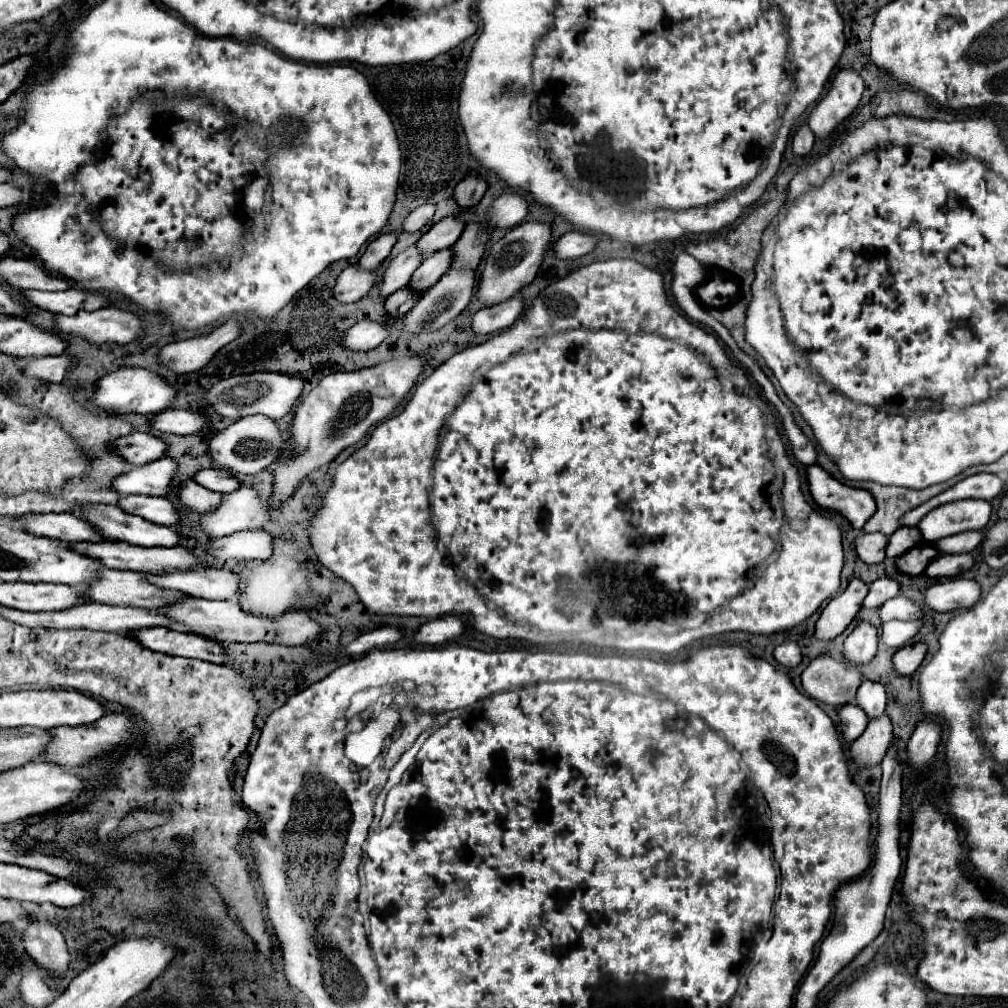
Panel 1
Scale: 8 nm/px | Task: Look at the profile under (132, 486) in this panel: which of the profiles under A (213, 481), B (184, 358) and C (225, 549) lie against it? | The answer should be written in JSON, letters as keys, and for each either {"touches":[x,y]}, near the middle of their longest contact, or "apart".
{"A":"apart","B":"apart","C":"apart"}

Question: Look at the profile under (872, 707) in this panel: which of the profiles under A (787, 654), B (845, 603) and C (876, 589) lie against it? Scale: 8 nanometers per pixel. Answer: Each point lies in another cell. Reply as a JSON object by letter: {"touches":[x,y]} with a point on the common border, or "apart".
{"A":"apart","B":"apart","C":"apart"}

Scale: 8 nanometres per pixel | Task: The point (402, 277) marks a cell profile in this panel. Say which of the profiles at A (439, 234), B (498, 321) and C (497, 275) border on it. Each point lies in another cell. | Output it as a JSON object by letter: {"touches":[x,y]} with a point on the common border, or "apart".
{"A":{"touches":[418,249]},"B":"apart","C":"apart"}

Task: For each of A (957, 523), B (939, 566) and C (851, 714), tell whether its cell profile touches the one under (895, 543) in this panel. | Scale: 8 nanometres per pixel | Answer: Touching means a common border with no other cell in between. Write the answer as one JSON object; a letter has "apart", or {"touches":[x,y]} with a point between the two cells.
{"A":{"touches":[920,532]},"B":"apart","C":"apart"}

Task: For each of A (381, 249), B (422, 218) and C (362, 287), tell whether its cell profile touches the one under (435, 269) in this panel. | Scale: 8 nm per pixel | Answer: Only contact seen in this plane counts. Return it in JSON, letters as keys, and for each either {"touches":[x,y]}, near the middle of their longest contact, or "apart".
{"A":"apart","B":"apart","C":"apart"}

